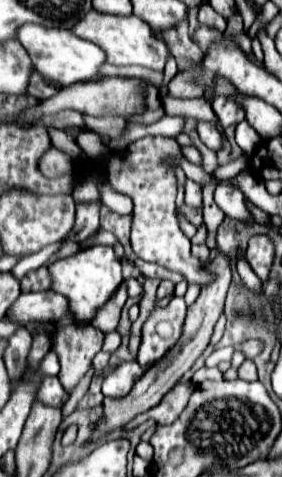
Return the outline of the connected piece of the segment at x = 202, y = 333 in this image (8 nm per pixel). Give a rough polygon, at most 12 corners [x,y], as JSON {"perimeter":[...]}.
{"perimeter":[[219,252],[213,282],[189,306],[181,340],[125,398],[105,398],[87,444],[157,406],[207,348],[231,284]]}

